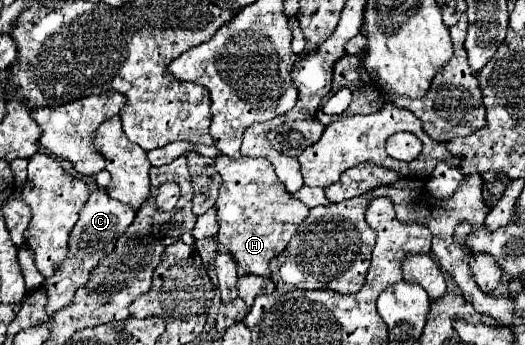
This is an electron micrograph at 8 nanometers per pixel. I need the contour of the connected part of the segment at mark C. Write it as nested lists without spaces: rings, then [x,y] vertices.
[[[94,190],[90,194],[90,198],[86,200],[86,204],[80,210],[80,218],[70,234],[70,258],[66,258],[66,262],[62,262],[62,266],[58,266],[54,278],[44,280],[44,288],[48,292],[48,304],[46,304],[46,312],[52,316],[56,310],[60,310],[62,306],[66,306],[72,298],[74,292],[86,284],[86,278],[90,274],[90,270],[98,264],[98,260],[106,254],[110,254],[110,250],[114,248],[114,242],[120,234],[124,234],[124,230],[134,222],[136,212],[132,206],[122,204],[120,200],[110,198],[104,190]]]

